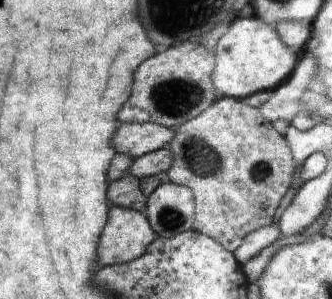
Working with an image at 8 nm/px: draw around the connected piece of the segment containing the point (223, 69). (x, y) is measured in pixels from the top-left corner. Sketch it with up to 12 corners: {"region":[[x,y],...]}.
{"region":[[235,17],[215,45],[215,87],[244,100],[297,65],[273,27]]}

